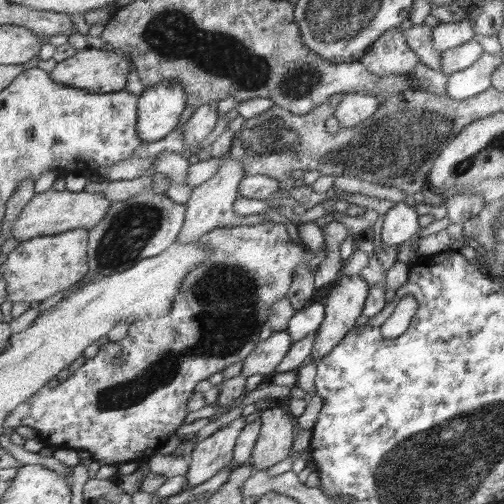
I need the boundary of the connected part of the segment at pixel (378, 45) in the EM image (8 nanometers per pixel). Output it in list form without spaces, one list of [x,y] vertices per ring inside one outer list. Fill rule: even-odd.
[[[397,27],[376,39],[368,47],[367,54],[361,56],[360,63],[378,77],[384,77],[413,72],[414,67],[420,63],[420,58],[407,44],[402,28]]]

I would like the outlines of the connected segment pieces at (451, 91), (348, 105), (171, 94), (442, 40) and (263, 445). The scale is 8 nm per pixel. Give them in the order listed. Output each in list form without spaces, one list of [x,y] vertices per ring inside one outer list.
[[[482,53],[482,56],[472,66],[448,76],[445,95],[452,100],[474,98],[477,94],[491,87],[492,73],[502,63],[502,56]]]
[[[363,93],[344,94],[344,100],[340,101],[340,106],[336,108],[336,118],[341,127],[352,128],[356,125],[371,118],[376,111],[379,110],[380,101],[375,95],[368,95]]]
[[[164,79],[146,88],[139,96],[139,122],[136,124],[142,142],[156,142],[171,135],[186,107],[184,88],[176,79]]]
[[[462,20],[462,22],[445,22],[438,23],[432,29],[430,29],[432,35],[433,47],[438,52],[444,52],[444,50],[450,50],[460,46],[461,44],[470,42],[476,36],[474,28],[472,28],[472,22],[470,20]]]
[[[270,407],[261,410],[258,418],[260,434],[252,450],[250,461],[255,470],[267,471],[270,467],[288,459],[294,440],[294,416],[286,408]]]

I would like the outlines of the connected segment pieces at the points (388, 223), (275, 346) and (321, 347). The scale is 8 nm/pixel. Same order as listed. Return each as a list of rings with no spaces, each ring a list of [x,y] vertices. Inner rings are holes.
[[[409,200],[394,203],[383,215],[384,226],[381,231],[381,246],[398,246],[418,233],[418,212],[408,206]]]
[[[287,329],[273,332],[267,339],[258,342],[255,350],[243,360],[241,374],[247,377],[258,373],[273,376],[276,366],[288,354],[292,343]]]
[[[343,276],[336,286],[330,288],[326,298],[325,316],[317,330],[317,339],[312,346],[312,361],[328,355],[354,328],[358,316],[362,316],[364,302],[370,286],[359,276]]]

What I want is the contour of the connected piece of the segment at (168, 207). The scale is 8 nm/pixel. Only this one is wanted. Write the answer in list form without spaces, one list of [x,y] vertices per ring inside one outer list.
[[[142,192],[134,195],[122,202],[111,202],[108,208],[107,216],[91,232],[91,246],[88,247],[88,260],[91,262],[91,268],[99,277],[111,276],[116,272],[123,272],[139,260],[158,256],[167,250],[174,243],[186,223],[187,206],[176,204],[170,197],[162,193]]]

